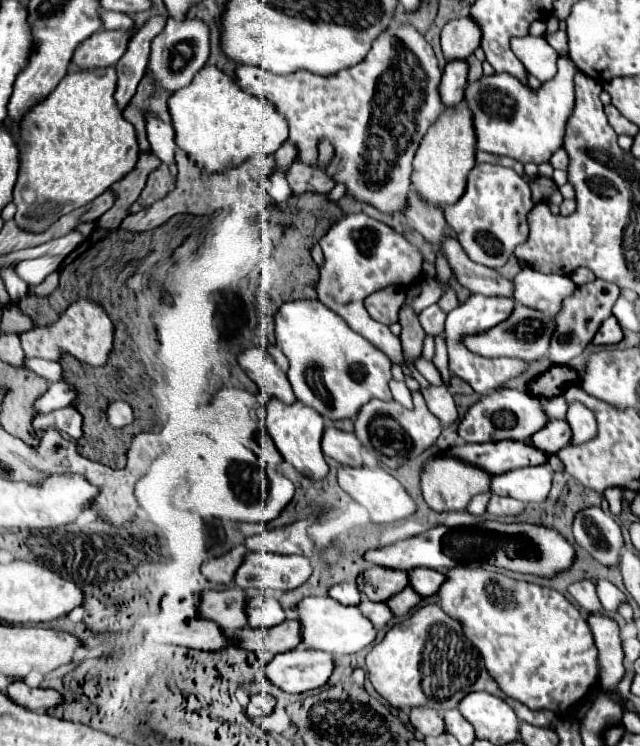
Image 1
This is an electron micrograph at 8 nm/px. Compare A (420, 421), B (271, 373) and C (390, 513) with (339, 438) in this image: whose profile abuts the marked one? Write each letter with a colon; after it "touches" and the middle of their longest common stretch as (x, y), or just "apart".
A: touches (358, 438)
B: apart
C: touches (351, 466)

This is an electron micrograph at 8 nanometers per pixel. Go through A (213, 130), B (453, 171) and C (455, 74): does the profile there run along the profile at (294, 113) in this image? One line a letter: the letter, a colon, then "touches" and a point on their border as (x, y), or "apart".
A: touches (268, 101)
B: touches (420, 142)
C: touches (439, 91)

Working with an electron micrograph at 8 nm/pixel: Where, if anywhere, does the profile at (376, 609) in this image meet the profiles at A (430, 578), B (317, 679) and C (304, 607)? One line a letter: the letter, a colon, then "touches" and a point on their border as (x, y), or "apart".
A: apart
B: apart
C: touches (367, 617)

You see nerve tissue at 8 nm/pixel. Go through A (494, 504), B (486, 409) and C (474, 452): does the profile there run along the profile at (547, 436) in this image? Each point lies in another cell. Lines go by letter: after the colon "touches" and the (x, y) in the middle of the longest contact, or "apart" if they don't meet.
A: apart
B: touches (538, 430)
C: touches (539, 449)

